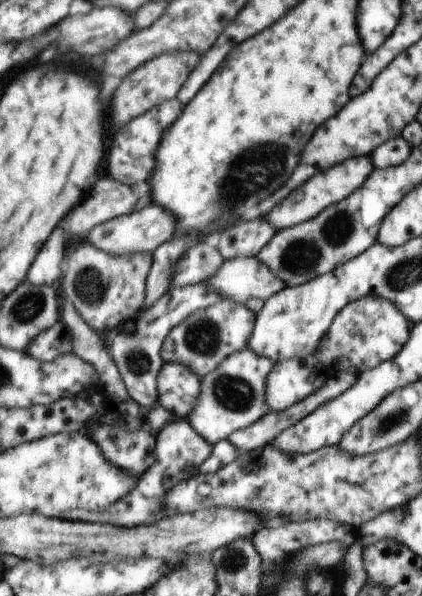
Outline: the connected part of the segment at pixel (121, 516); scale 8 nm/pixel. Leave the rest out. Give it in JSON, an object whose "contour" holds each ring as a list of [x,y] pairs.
{"contour":[[[185,419],[169,422],[155,436],[155,462],[148,467],[147,472],[139,479],[131,494],[119,498],[119,501],[111,504],[107,510],[89,512],[89,510],[73,509],[63,512],[59,518],[67,521],[111,524],[129,528],[152,524],[170,517],[173,513],[163,508],[163,498],[165,498],[163,494],[167,494],[167,490],[173,488],[175,484],[200,474],[199,466],[211,455],[212,445],[196,434]]]}

